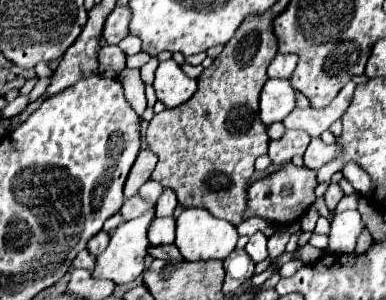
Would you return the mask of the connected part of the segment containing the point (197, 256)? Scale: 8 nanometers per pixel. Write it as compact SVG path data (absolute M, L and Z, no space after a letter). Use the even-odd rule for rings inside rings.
M187 208L177 218L175 244L189 262L225 260L235 250L237 238L233 224L215 218L205 208Z

